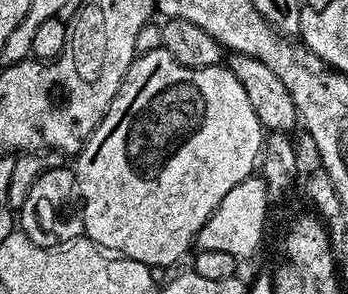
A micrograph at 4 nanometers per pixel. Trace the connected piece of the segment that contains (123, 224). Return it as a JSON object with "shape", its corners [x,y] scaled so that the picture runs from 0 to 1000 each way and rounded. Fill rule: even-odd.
{"shape":[[[460,163],[388,190],[385,211],[374,218],[374,238],[356,255],[345,282],[345,310],[333,310],[333,337],[322,337],[322,364],[287,405],[276,446],[247,480],[247,497],[218,524],[218,554],[210,551],[213,609],[221,653],[236,656],[236,741],[230,762],[244,803],[256,806],[273,833],[328,867],[376,874],[434,908],[451,901],[500,901],[534,857],[549,857],[552,837],[566,823],[575,772],[586,772],[592,748],[621,718],[632,677],[678,636],[704,602],[733,585],[756,517],[759,435],[741,412],[724,354],[713,344],[713,320],[693,293],[690,269],[678,262],[658,228],[612,221],[583,235],[529,228],[480,167]]]}

